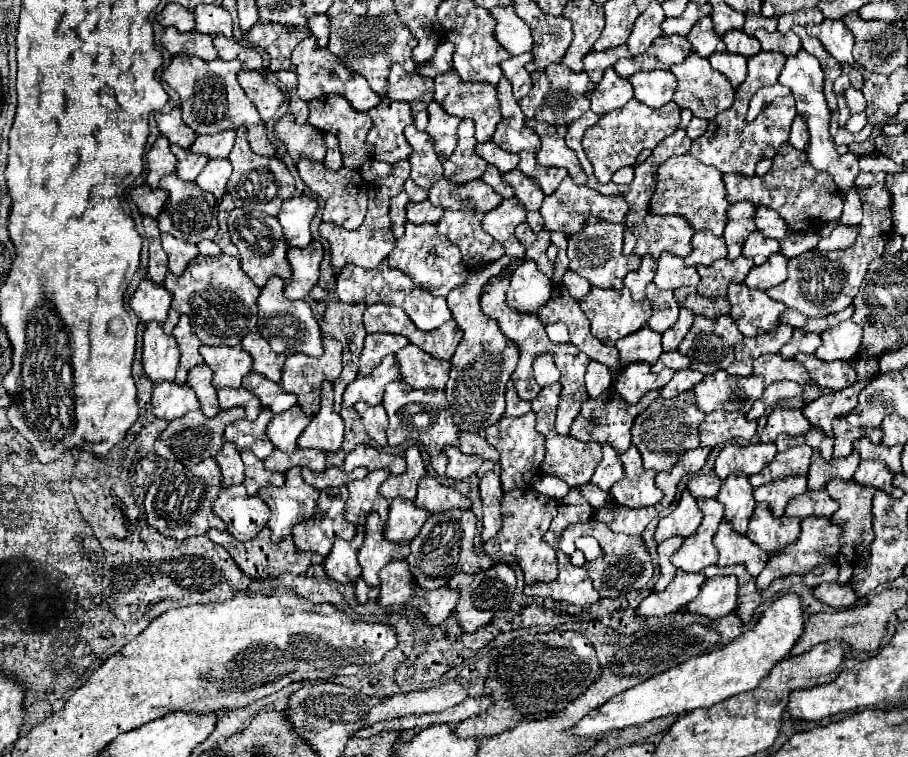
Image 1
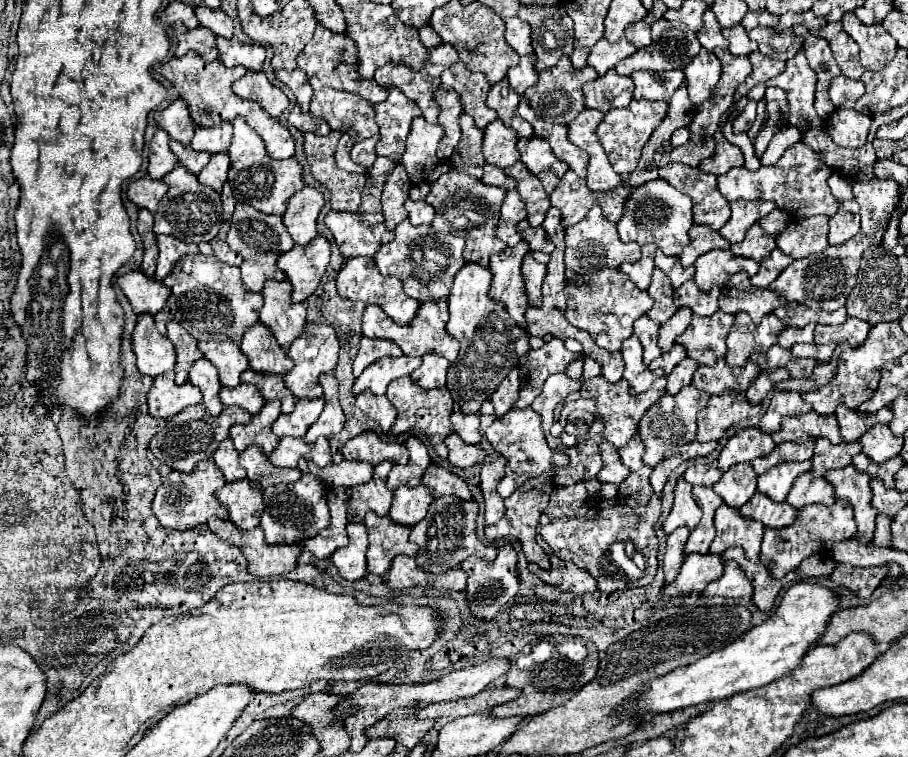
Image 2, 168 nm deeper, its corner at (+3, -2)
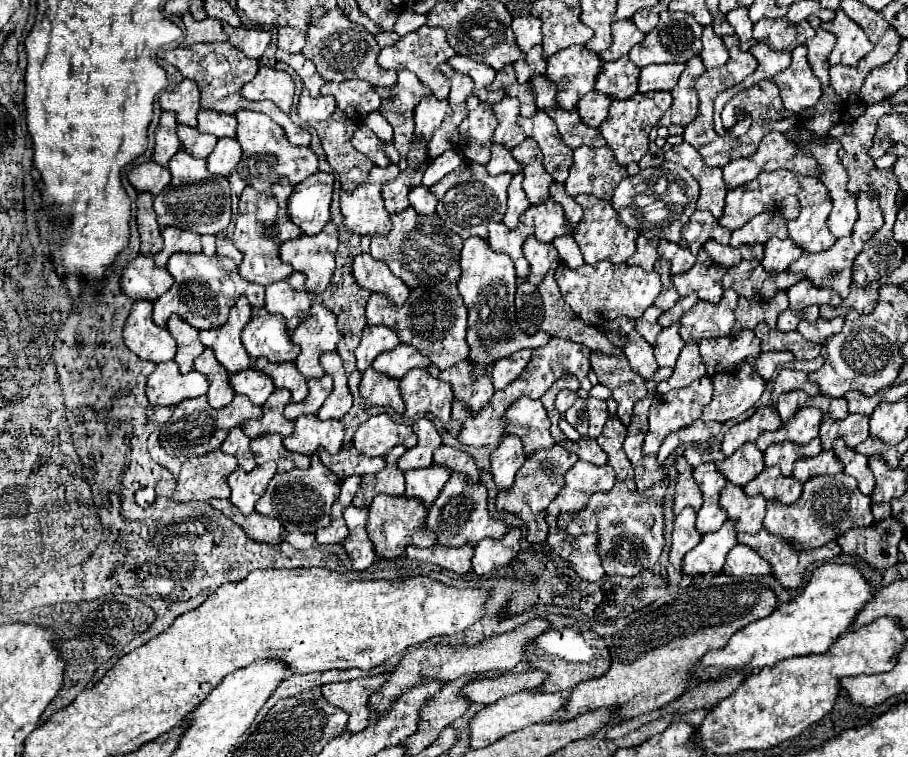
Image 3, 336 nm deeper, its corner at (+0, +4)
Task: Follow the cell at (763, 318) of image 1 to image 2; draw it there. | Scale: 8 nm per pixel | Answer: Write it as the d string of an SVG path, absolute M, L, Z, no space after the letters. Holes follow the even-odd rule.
M733 274L723 286L719 296L719 308L727 314L747 312L753 322L761 322L765 314L783 306L783 294L775 294L769 288L755 288L749 282L749 274Z

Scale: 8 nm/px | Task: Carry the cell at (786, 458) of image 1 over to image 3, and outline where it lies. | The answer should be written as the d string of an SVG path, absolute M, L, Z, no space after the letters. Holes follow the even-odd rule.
M816 408L798 410L794 420L790 420L790 424L782 426L776 432L764 432L762 436L758 436L756 446L760 452L766 452L772 444L780 444L784 440L790 440L794 444L808 444L818 436L820 420L822 420L822 412L818 412Z

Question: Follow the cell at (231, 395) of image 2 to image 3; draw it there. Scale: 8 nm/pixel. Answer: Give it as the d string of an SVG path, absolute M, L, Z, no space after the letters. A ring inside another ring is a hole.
M252 368L232 374L230 386L234 388L236 394L248 396L256 406L262 406L268 400L268 396L274 392L270 376L266 376L264 372L254 372Z

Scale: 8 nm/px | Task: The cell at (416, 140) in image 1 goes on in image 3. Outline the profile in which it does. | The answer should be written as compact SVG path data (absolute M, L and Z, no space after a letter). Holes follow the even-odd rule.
M434 96L424 98L414 110L414 122L416 122L414 138L418 142L428 144L432 138L432 132L440 126L440 122L446 116L450 116L450 106L446 100L436 100Z

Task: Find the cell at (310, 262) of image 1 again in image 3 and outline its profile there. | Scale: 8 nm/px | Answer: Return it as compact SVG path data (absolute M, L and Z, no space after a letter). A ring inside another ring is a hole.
M332 222L316 236L302 234L280 246L280 258L306 276L306 292L320 294L326 290L334 272L334 254L338 246L338 230Z

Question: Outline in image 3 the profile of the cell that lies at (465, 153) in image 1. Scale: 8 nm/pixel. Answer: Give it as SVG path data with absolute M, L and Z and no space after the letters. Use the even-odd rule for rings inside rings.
M474 94L466 100L466 104L468 118L460 124L458 150L462 152L464 158L486 166L490 160L490 146L496 130L494 112L490 106L482 104Z

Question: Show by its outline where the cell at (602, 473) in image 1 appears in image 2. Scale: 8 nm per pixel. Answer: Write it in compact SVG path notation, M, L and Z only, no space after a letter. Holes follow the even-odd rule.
M603 440L599 444L599 450L601 450L601 456L603 456L603 468L597 474L597 480L619 486L629 476L627 466L623 466L623 462L619 458L619 450L615 446L611 446L611 442L607 442L607 440Z

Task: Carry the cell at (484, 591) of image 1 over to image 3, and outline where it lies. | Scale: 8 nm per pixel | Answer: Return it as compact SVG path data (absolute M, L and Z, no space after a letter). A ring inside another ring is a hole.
M518 528L510 530L502 540L490 540L490 538L480 540L474 546L474 556L472 556L474 574L486 576L486 574L492 574L496 568L508 566L520 550L518 540L520 540Z

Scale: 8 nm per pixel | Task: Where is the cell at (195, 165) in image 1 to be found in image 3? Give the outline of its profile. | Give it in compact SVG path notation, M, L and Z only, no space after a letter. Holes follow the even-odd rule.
M178 126L178 138L184 144L184 150L190 152L194 158L208 158L208 154L216 146L216 136L210 134L198 134L196 128L188 126Z

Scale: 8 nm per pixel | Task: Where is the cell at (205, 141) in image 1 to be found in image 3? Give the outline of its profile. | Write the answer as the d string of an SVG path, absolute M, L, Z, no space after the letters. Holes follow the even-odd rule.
M200 110L198 112L198 132L212 134L212 136L236 136L236 116L222 114L214 110Z

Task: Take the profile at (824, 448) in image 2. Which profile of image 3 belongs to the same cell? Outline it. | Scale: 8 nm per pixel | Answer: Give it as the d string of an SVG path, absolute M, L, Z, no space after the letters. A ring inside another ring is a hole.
M848 414L844 420L832 420L826 416L820 424L820 440L824 450L832 450L832 442L836 438L842 438L848 448L856 448L868 436L868 416Z

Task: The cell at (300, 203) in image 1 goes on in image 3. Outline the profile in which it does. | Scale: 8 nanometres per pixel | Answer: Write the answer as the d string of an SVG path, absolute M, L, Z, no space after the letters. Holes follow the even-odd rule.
M316 172L314 176L302 180L294 186L288 200L288 216L292 222L308 236L322 232L326 222L330 222L330 200L332 200L334 176Z

